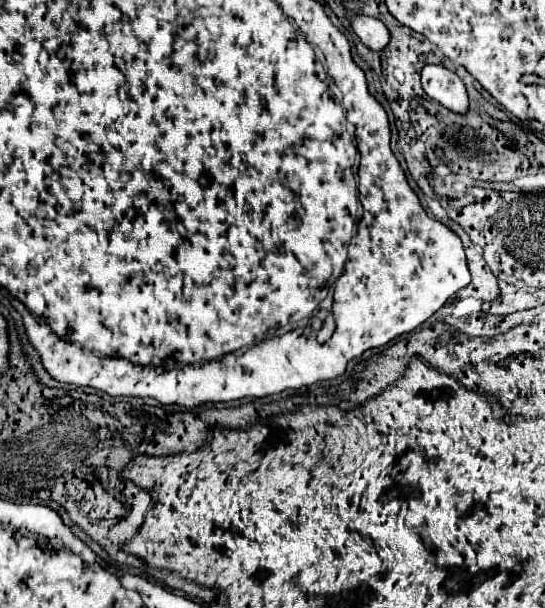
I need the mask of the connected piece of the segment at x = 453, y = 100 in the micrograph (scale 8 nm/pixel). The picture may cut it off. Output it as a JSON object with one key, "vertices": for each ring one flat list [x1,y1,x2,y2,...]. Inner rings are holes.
{"vertices":[[426,65,422,69,422,89,424,93,446,107,448,111,466,115,468,113,468,93,462,79,446,69,444,65]]}

